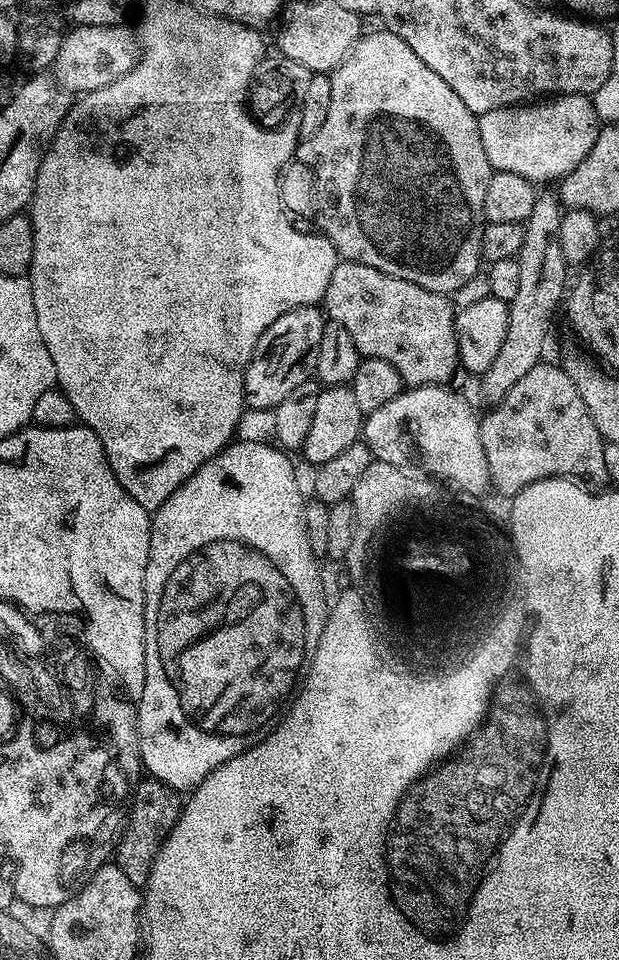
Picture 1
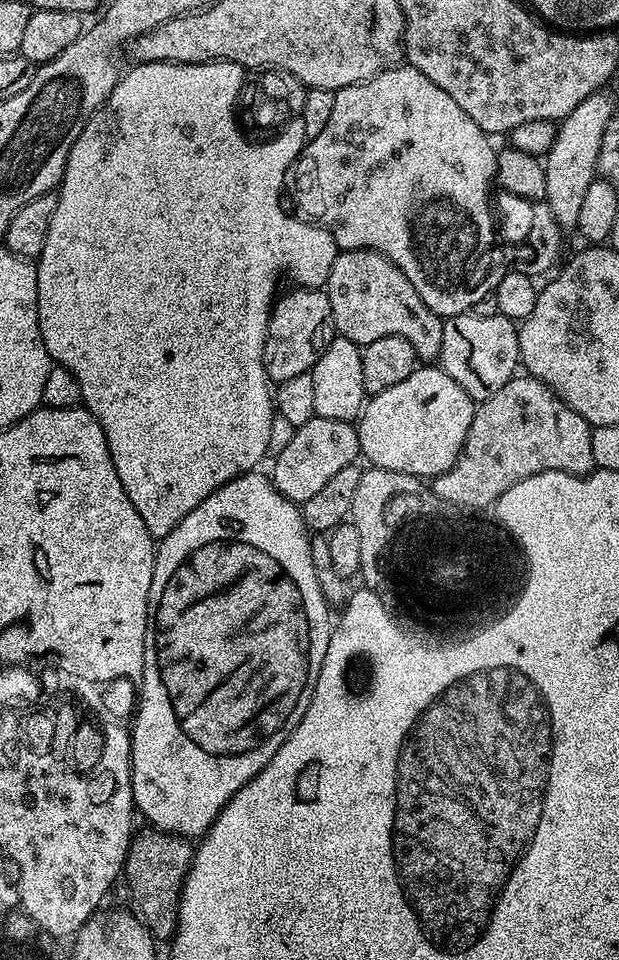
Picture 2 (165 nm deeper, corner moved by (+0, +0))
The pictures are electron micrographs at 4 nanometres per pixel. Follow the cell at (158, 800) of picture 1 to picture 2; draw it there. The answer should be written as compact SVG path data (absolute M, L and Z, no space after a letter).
M151 826L145 829L145 832L137 831L133 835L124 859L122 880L128 883L128 892L136 903L135 911L148 925L148 931L157 941L168 942L176 930L176 907L180 905L180 890L184 887L184 877L192 864L194 848L185 837Z

